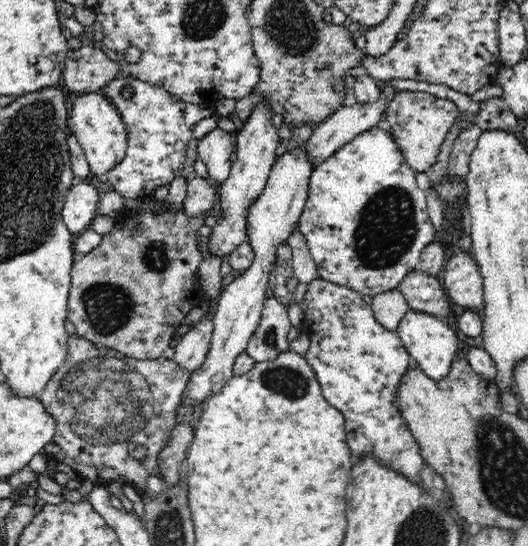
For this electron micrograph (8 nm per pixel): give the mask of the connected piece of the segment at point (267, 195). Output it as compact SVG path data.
M307 142L288 149L284 154L276 157L263 191L251 201L247 208L246 234L248 244L253 248L252 264L224 287L214 301L216 309L213 312L214 328L210 339L211 347L207 357L199 369L191 372L191 381L185 393L185 401L179 405L179 425L171 433L171 441L160 457L160 469L164 474L164 487L171 487L179 483L181 463L188 455L188 447L194 438L194 430L189 424L192 415L192 404L205 401L210 395L218 392L232 374L232 367L238 355L246 351L247 344L261 321L263 305L267 301L267 288L271 271L275 269L279 247L288 243L293 231L298 229L299 217L305 211L305 203L309 199L309 181L313 173L313 160L309 156Z

